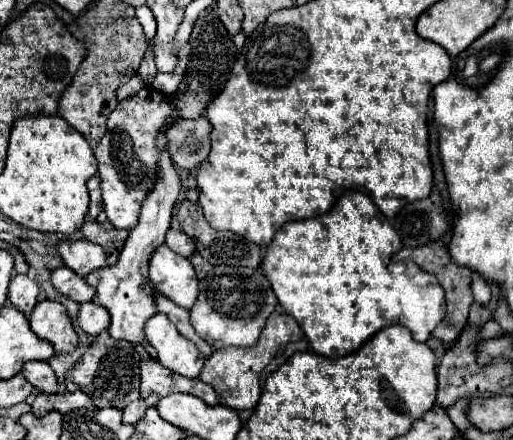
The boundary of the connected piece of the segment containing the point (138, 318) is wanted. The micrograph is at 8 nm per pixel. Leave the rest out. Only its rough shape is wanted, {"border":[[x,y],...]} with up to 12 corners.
{"border":[[157,135],[157,179],[117,265],[87,275],[93,303],[111,315],[109,335],[143,345],[157,313],[149,259],[171,227],[181,179]]}

